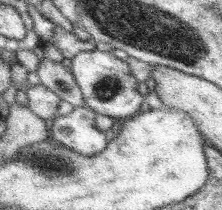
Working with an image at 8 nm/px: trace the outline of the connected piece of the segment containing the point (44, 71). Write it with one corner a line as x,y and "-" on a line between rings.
41,59
36,73
41,85
58,95
60,99
71,103
74,108
84,105
80,87
75,83
70,69
63,67
62,63

